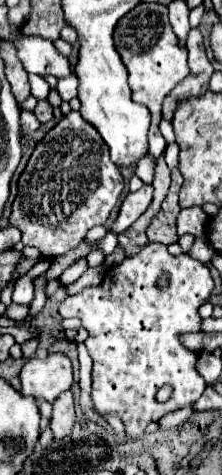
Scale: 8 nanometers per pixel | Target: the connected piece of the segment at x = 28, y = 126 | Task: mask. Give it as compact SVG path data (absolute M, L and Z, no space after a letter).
M22 112L20 124L22 124L22 134L24 136L28 136L28 134L32 134L32 132L36 132L40 128L40 122L32 112Z

